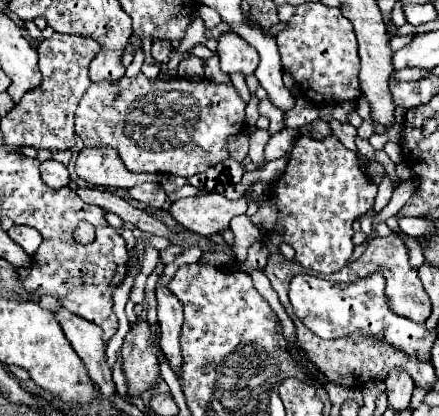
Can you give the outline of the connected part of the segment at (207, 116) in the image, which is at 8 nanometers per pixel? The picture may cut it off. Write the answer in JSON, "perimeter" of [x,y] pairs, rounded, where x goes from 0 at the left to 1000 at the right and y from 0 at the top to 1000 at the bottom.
{"perimeter":[[[326,175],[312,185],[280,185],[271,200],[226,200],[207,204],[185,238],[171,272],[171,320],[189,334],[198,353],[248,349],[257,353],[285,401],[303,416],[385,416],[435,425],[458,416],[490,392],[522,377],[513,334],[522,325],[549,320],[558,300],[558,243],[540,228],[531,204],[499,204],[472,190],[335,190]]]}

